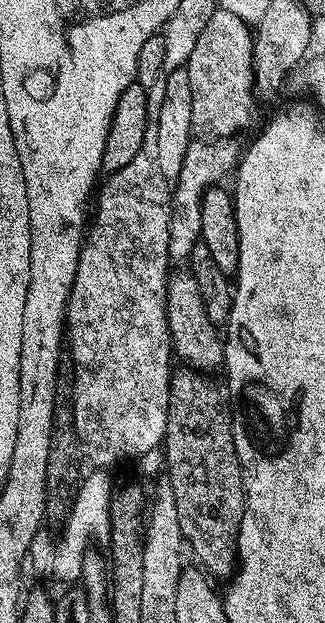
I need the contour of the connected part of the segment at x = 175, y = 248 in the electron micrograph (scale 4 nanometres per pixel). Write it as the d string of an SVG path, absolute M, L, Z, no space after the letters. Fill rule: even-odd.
M233 138L215 139L203 145L191 142L190 148L184 153L184 163L180 165L180 173L172 183L172 210L168 225L168 255L171 260L189 260L194 246L201 240L200 233L200 201L202 194L209 187L221 184L226 174L237 168L240 158L240 147L234 144ZM206 146L206 147L201 147ZM230 171L230 172L229 172Z

